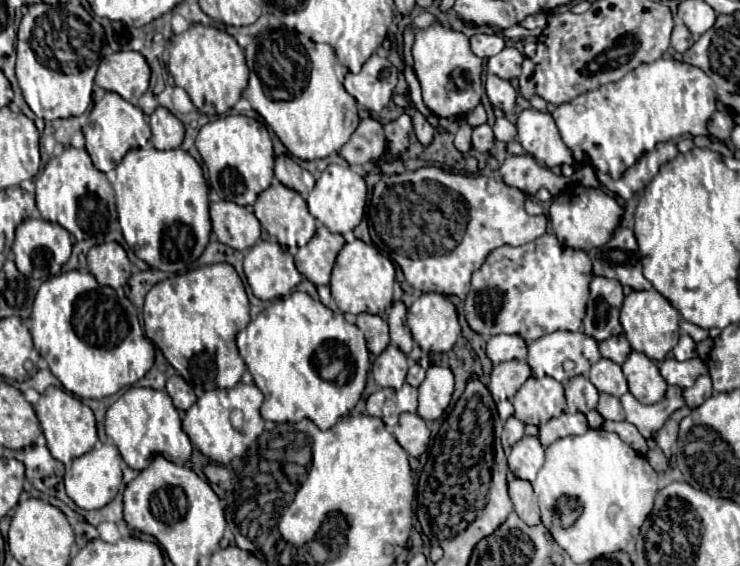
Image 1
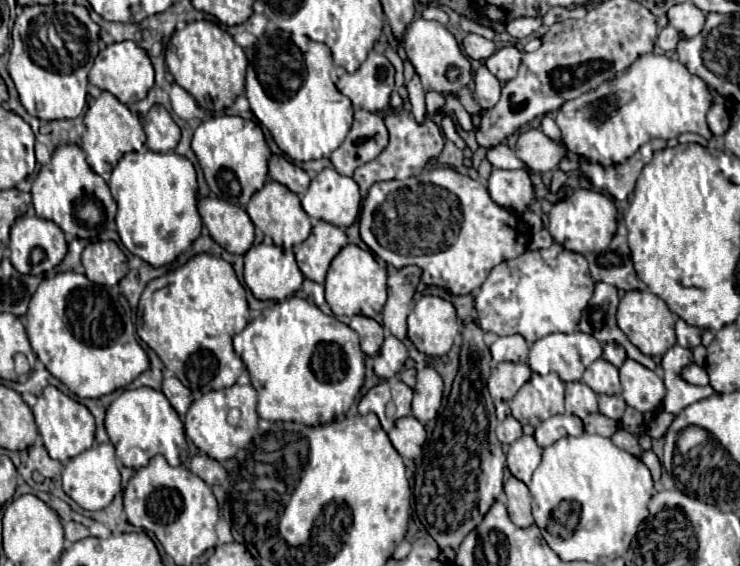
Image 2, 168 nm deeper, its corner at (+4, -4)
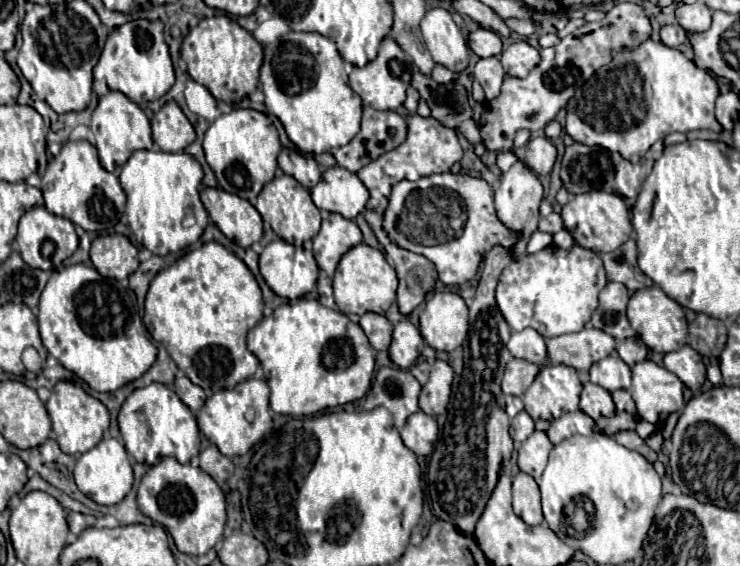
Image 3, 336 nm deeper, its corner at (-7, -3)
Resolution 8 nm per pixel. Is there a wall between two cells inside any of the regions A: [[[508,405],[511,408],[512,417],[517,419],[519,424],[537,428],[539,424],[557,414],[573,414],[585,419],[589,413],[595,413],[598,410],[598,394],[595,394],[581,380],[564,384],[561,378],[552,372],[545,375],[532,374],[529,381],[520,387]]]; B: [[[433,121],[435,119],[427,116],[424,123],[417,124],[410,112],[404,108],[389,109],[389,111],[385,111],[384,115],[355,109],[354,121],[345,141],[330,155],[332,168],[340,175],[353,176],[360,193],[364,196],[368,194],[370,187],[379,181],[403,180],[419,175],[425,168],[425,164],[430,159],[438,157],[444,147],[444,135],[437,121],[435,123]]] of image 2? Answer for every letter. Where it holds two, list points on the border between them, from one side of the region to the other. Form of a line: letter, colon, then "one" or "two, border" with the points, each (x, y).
A: two, border (564, 384), (563, 407), (565, 412)
B: two, border (383, 115), (388, 135), (385, 146), (375, 158), (361, 164), (352, 175)

